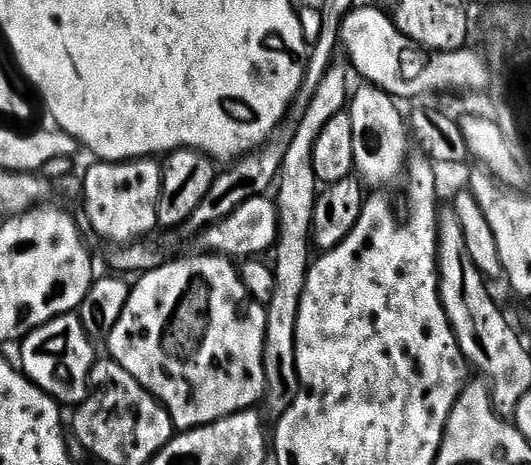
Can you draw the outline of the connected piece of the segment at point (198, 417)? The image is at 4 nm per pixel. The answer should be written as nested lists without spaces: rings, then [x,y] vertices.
[[[197,255],[201,257],[181,257],[178,261],[166,260],[165,264],[153,269],[150,273],[140,274],[136,278],[135,284],[130,288],[127,307],[123,307],[123,315],[119,315],[119,323],[115,323],[115,331],[107,339],[109,345],[108,356],[123,371],[128,371],[155,399],[160,401],[171,415],[174,430],[184,431],[187,429],[198,429],[200,425],[210,425],[216,421],[221,421],[225,417],[230,417],[236,413],[241,413],[245,409],[251,409],[262,404],[265,396],[265,372],[263,371],[263,339],[267,331],[267,315],[265,306],[260,305],[254,297],[250,297],[247,287],[243,287],[241,270],[228,257],[218,257],[216,255]]]

